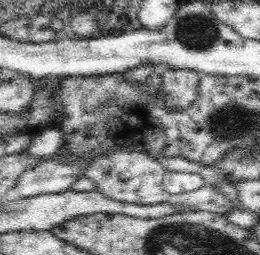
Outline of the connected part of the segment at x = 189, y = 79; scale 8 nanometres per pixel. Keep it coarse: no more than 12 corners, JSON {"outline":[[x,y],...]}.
{"outline":[[163,67],[162,90],[169,109],[194,103],[201,74]]}

